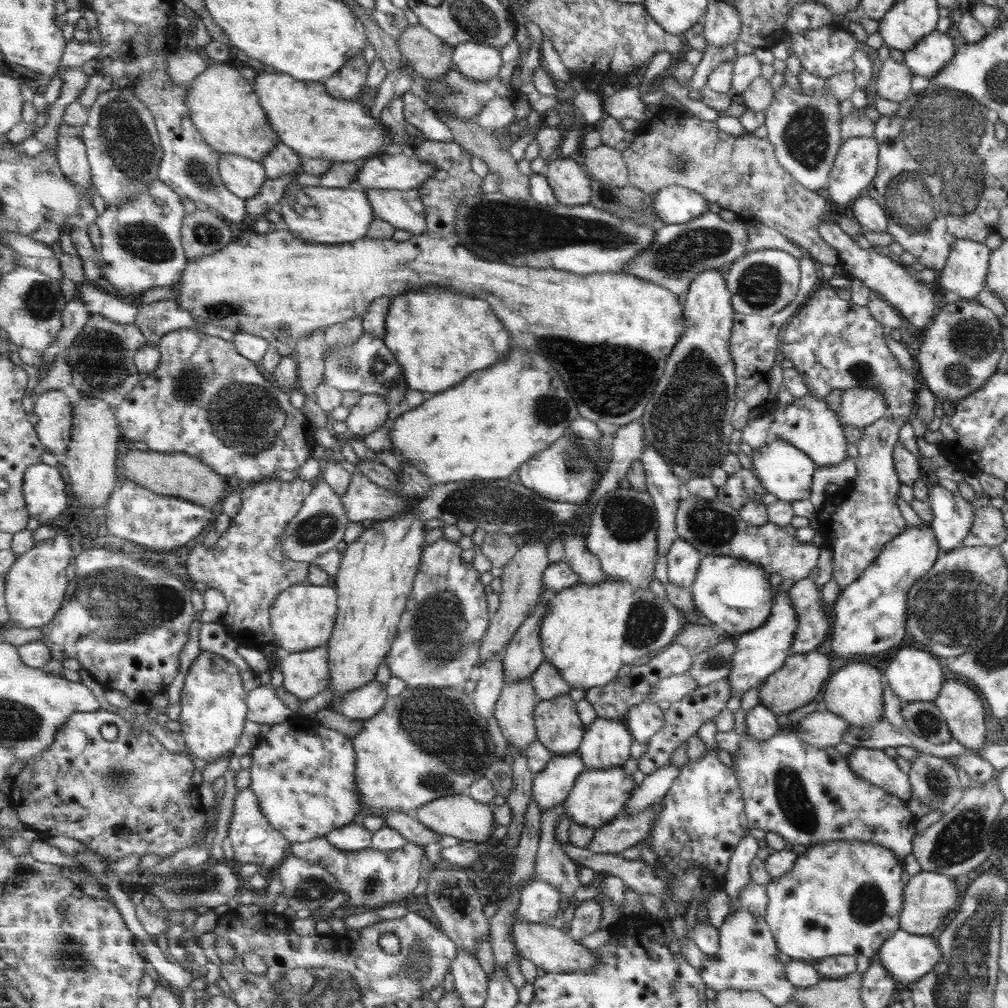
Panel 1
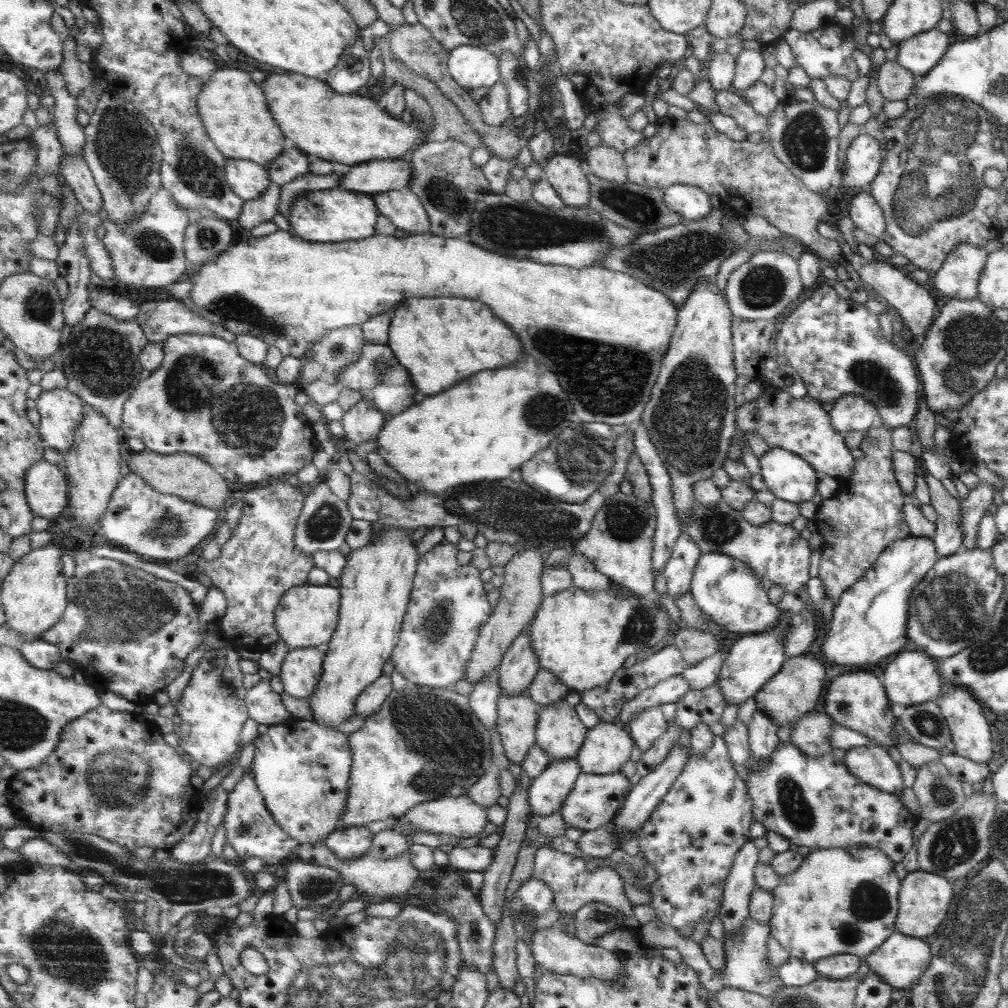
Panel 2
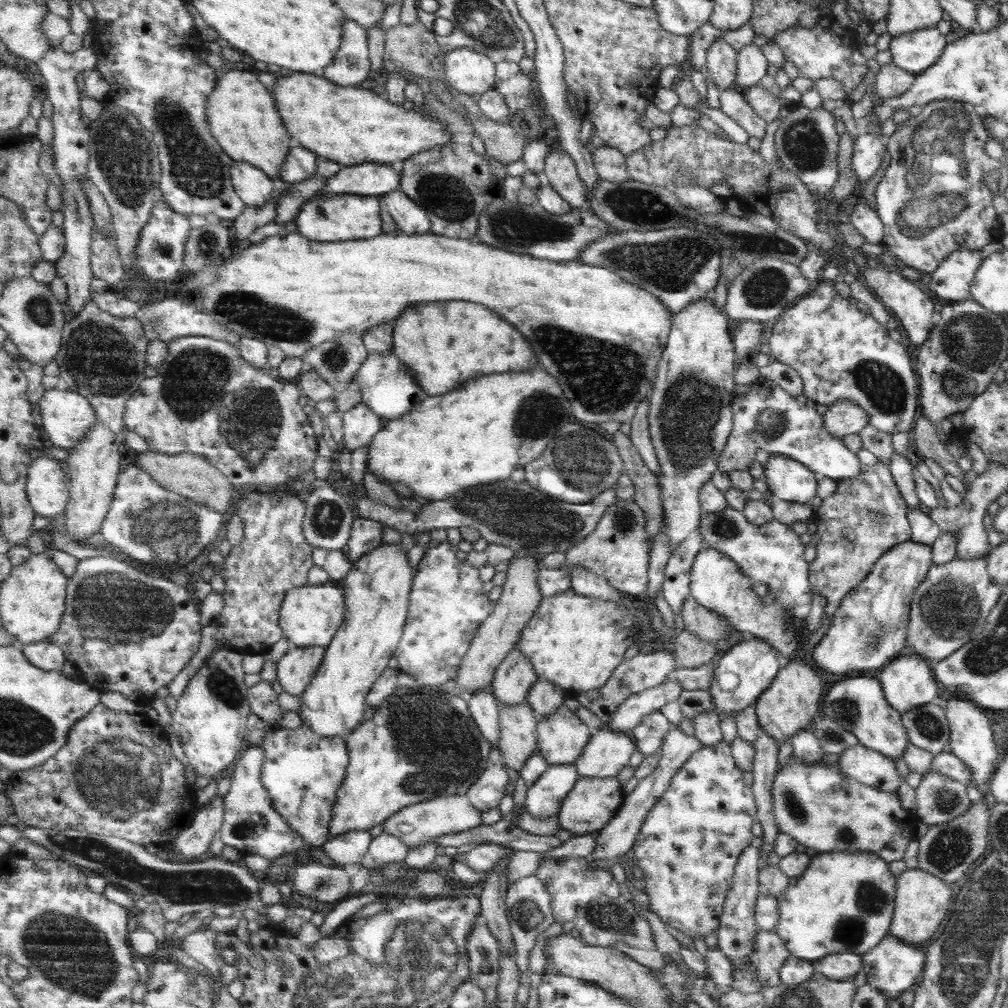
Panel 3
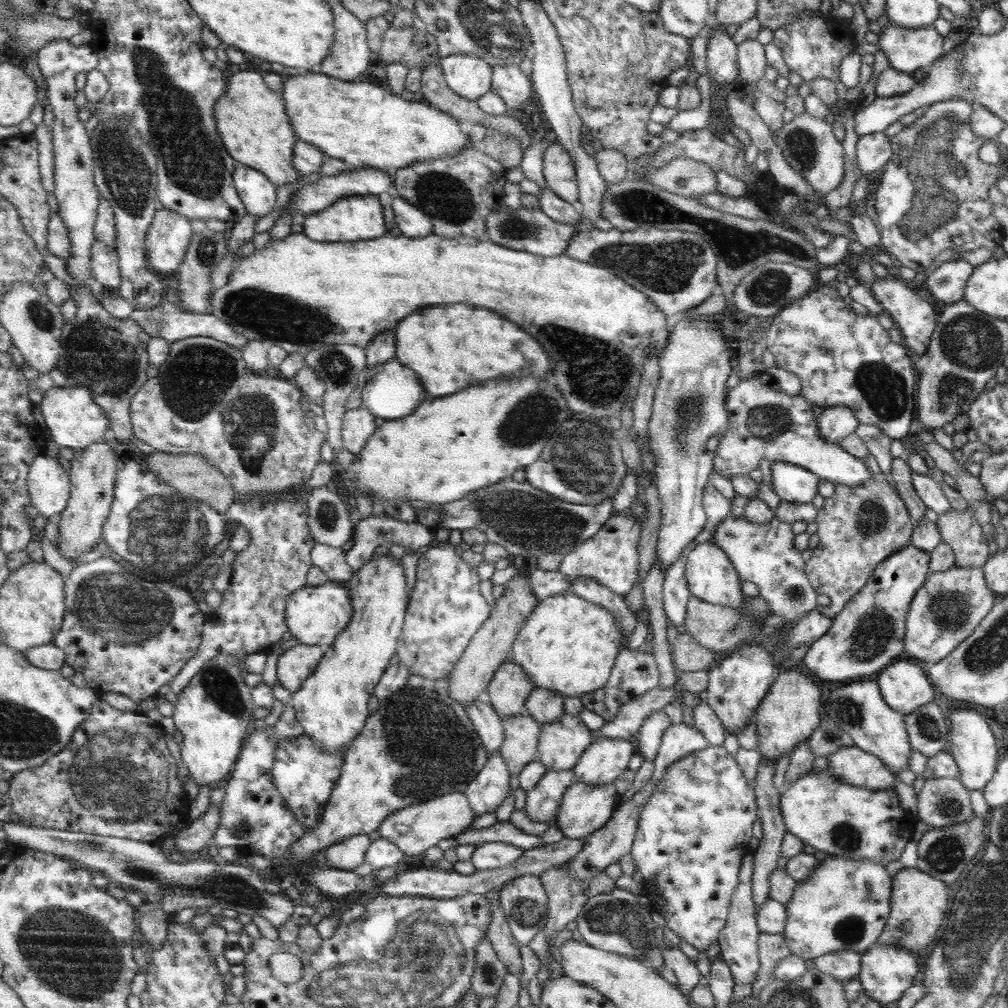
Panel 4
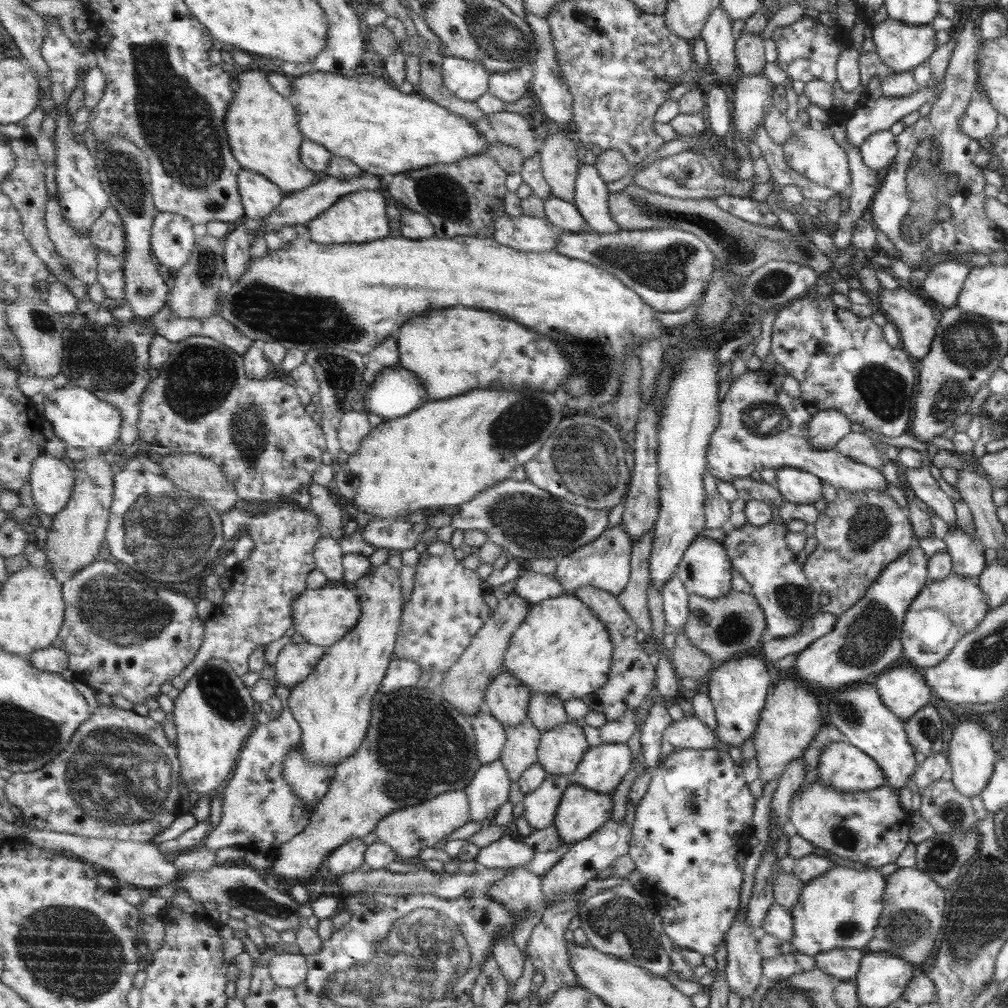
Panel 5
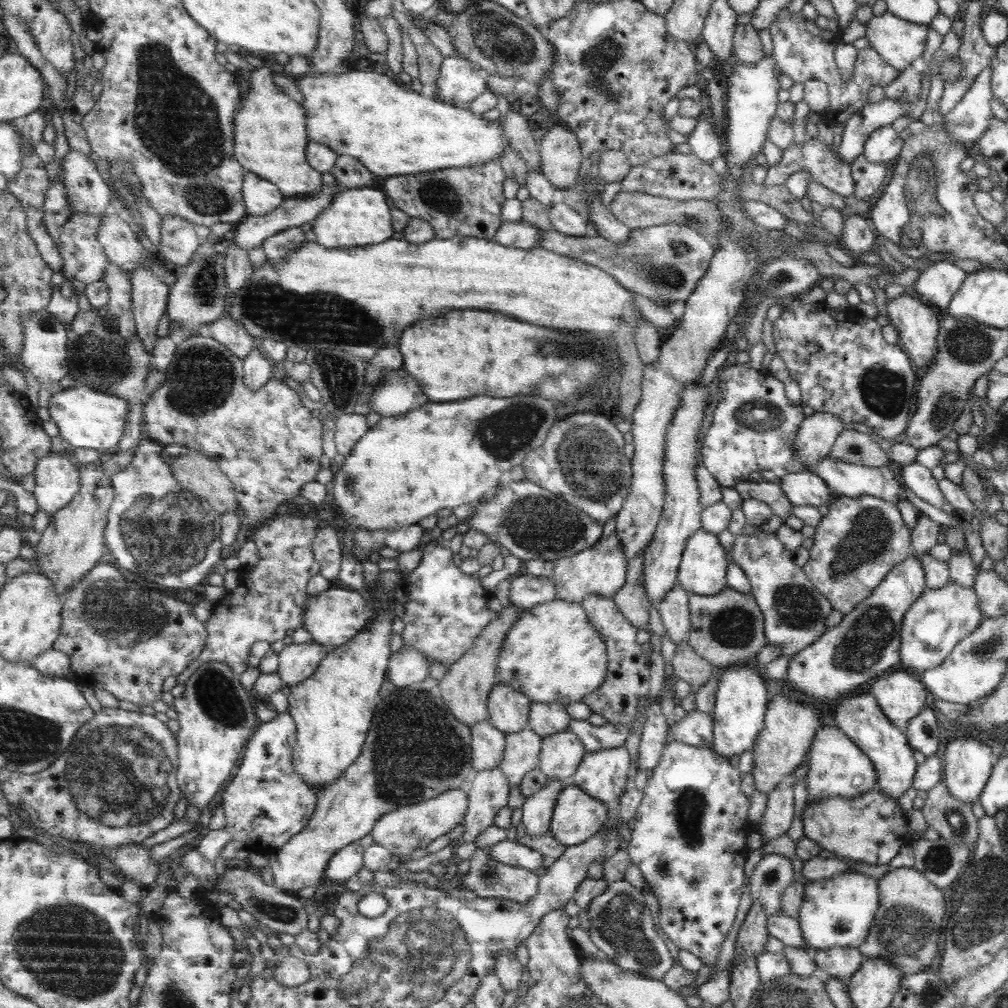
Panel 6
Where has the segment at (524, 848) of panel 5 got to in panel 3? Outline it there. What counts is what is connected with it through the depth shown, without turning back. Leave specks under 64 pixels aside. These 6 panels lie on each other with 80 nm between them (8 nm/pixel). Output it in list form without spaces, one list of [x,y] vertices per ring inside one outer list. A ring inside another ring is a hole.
[[[483,843],[466,853],[457,853],[454,860],[460,861],[476,872],[486,873],[507,855],[513,856],[513,854],[515,849],[506,848],[505,845]]]

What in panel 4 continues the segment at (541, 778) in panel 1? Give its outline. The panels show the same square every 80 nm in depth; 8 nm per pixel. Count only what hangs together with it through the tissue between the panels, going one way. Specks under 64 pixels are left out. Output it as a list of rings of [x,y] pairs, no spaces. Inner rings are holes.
[[[548,770],[541,782],[526,793],[525,812],[534,821],[554,822],[565,793],[576,781],[574,770]]]

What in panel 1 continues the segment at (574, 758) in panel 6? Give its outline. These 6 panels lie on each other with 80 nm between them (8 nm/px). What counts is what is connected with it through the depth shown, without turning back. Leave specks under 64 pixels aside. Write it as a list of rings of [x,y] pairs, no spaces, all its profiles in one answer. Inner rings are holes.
[[[569,694],[539,701],[534,715],[538,739],[552,753],[571,755],[579,750],[586,726]]]

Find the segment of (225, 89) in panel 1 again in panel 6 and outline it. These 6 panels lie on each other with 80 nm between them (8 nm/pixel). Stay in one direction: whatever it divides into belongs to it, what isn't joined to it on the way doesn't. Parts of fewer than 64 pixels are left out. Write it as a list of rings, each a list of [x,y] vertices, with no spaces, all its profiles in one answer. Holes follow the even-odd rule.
[[[261,68],[253,72],[251,88],[242,98],[241,108],[235,115],[234,155],[247,171],[278,185],[287,198],[314,195],[322,190],[322,172],[313,168],[307,158],[307,143],[311,142],[307,111],[287,94],[277,90],[273,82],[273,70]]]

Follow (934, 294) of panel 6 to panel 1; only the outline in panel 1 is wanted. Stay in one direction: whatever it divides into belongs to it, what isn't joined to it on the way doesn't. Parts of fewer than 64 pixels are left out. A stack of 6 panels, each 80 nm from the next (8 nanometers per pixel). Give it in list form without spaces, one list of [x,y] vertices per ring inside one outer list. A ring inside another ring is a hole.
[[[957,239],[951,243],[946,261],[940,270],[937,282],[941,291],[954,292],[961,299],[973,300],[986,288],[985,279],[988,271],[990,249],[983,243],[967,239]]]

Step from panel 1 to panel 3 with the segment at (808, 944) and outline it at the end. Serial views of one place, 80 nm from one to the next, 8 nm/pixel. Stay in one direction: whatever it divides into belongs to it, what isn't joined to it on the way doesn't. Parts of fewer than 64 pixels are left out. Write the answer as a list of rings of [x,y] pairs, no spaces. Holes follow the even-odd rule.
[[[831,851],[816,853],[813,857],[810,857],[803,872],[800,872],[799,876],[788,877],[787,888],[783,889],[783,896],[776,898],[777,908],[779,908],[779,922],[777,922],[777,926],[775,926],[775,935],[784,944],[787,953],[801,960],[813,962],[821,959],[823,956],[834,953],[851,953],[861,957],[863,954],[871,951],[871,948],[875,947],[875,945],[885,937],[893,913],[896,878],[891,875],[887,865],[888,863],[884,863],[883,860],[872,852],[846,853]]]

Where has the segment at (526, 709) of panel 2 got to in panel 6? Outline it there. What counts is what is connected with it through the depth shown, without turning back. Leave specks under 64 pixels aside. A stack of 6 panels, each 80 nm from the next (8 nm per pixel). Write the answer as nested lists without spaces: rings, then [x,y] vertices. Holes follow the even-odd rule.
[[[529,728],[521,732],[507,733],[507,746],[500,769],[511,786],[519,786],[525,775],[540,764],[543,737]]]

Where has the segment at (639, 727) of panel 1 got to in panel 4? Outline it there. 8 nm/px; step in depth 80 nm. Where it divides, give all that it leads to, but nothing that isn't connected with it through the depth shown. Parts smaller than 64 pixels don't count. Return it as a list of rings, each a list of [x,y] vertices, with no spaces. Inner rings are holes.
[[[656,710],[651,716],[648,716],[637,736],[635,736],[638,744],[637,752],[648,761],[654,761],[662,747],[665,731],[671,725],[671,718],[663,710]]]

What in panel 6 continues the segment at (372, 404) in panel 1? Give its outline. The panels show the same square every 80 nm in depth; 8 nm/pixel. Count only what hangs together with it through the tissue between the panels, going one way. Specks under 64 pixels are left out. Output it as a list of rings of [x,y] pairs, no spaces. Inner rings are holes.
[[[352,413],[342,415],[336,420],[335,444],[338,452],[345,458],[349,457],[351,452],[354,452],[359,440],[362,440],[363,436],[367,435],[367,432],[370,432],[370,428],[367,426],[367,418],[365,417],[361,416],[361,414]]]

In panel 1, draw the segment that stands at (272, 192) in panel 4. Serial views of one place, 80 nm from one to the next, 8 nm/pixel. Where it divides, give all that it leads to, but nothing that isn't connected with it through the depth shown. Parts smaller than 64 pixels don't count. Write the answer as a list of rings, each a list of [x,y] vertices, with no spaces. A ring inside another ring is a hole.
[[[222,153],[219,174],[231,192],[249,201],[261,191],[269,178],[262,162],[251,157]]]

